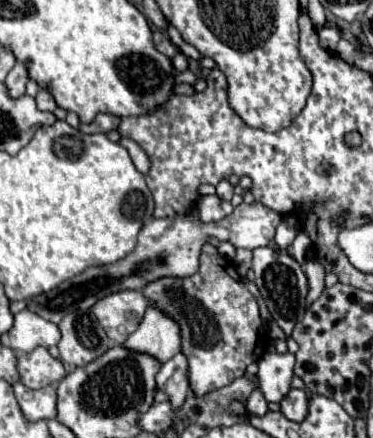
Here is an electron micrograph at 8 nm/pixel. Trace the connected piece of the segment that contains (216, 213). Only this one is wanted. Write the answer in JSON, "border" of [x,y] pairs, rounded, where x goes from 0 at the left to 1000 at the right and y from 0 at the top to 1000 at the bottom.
{"border":[[[552,445],[531,459],[531,486],[536,486],[536,500],[547,509],[563,509],[563,505],[590,505],[606,495],[601,477],[595,477],[601,459],[584,454],[579,445]]]}

